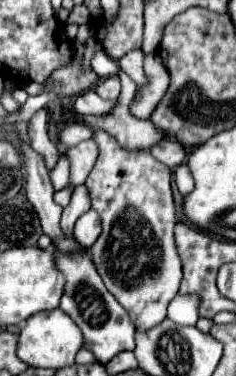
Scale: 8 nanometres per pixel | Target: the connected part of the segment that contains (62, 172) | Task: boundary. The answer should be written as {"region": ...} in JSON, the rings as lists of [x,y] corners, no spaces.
{"region":[[[65,154],[59,156],[59,162],[53,170],[53,178],[57,178],[57,180],[67,180],[69,178],[69,158]]]}

